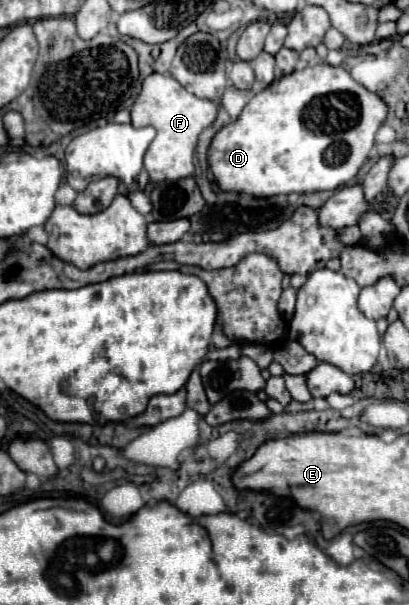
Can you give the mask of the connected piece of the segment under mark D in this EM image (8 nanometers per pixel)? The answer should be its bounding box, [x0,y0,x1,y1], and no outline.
[208,63,388,197]

